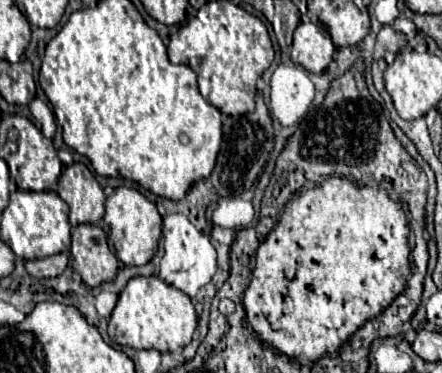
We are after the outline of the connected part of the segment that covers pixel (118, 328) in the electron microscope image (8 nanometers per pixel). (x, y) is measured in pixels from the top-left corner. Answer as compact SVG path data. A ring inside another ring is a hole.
M136 276L120 292L112 318L108 320L108 336L120 346L130 346L136 350L156 348L164 354L190 344L196 326L198 314L190 296L166 284L158 276Z

